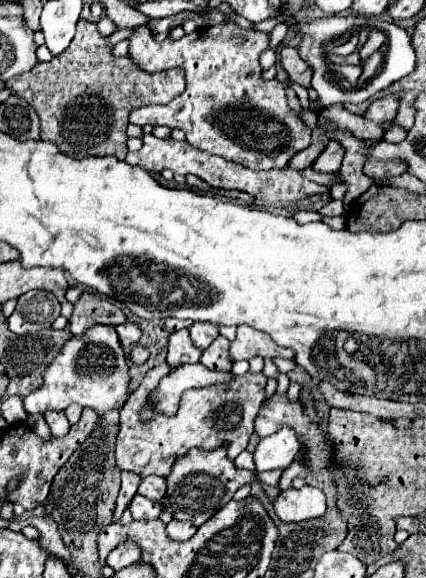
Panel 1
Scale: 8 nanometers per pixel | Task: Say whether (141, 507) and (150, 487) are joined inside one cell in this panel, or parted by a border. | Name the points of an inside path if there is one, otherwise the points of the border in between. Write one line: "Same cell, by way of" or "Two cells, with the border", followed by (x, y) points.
Two cells, with the border (137, 494), (143, 495), (148, 499), (153, 499), (154, 501), (162, 502)

